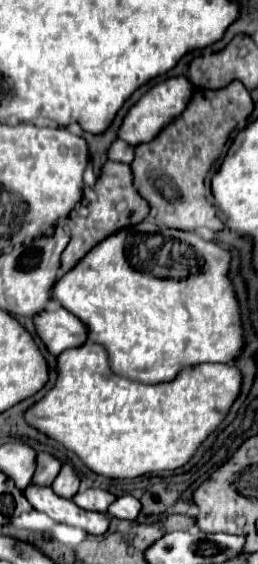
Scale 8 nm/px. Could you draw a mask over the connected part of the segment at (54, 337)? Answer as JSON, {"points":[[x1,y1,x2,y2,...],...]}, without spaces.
{"points":[[51,300,41,315,35,319,37,331,45,347,59,355,67,349,81,347,87,341,87,325,69,313,57,300]]}

